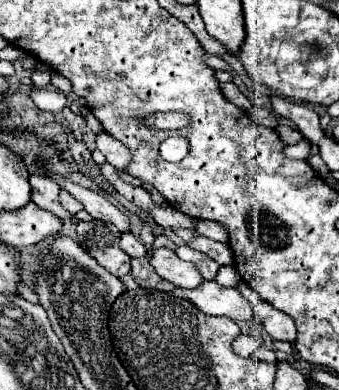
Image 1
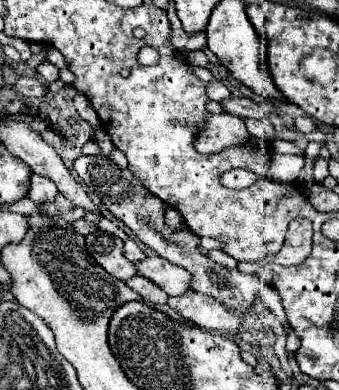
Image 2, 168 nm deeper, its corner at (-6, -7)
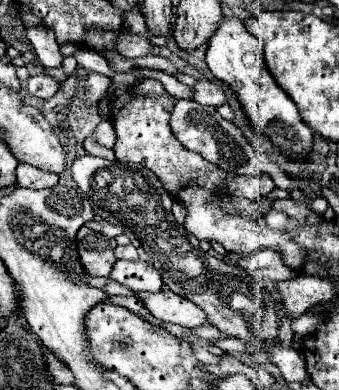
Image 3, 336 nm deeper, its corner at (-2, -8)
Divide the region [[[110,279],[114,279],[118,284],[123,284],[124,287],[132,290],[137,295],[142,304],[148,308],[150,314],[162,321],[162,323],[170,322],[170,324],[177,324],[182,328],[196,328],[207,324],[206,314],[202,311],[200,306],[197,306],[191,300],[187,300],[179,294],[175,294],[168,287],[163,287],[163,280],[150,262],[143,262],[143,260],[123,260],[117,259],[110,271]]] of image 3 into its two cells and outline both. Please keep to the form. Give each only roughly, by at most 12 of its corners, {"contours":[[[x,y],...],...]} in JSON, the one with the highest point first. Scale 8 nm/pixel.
{"contours":[[[117,259],[110,279],[139,292],[158,292],[163,280],[150,262]],[[168,287],[136,295],[162,323],[208,323],[200,306]]]}

